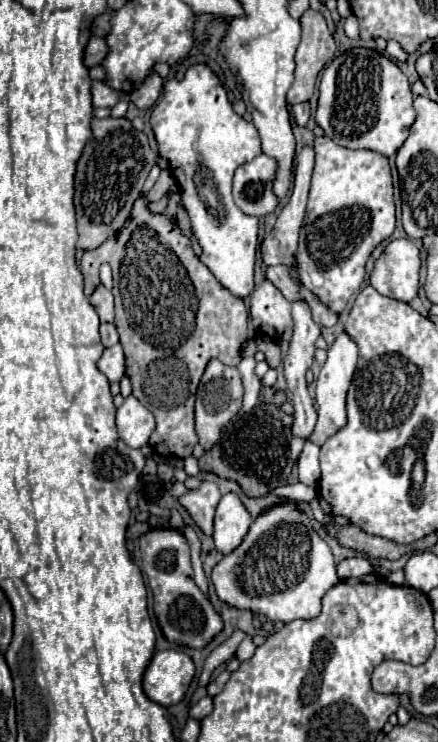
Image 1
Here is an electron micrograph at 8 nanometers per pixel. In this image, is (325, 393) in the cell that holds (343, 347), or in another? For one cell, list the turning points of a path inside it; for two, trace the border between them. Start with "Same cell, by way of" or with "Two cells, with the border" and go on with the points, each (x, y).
Same cell, by way of (336, 364)

